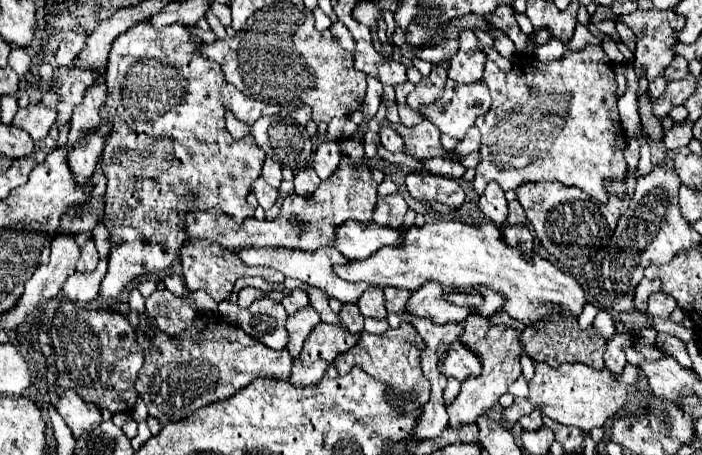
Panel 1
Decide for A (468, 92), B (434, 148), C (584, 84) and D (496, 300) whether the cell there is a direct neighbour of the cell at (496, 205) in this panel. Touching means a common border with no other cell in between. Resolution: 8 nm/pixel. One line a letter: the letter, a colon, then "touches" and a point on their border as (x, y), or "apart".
A: apart
B: apart
C: touches (492, 181)
D: apart

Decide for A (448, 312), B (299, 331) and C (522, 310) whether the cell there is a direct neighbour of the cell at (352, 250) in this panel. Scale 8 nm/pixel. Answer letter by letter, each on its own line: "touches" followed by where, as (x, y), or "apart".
A: apart
B: apart
C: touches (379, 248)

